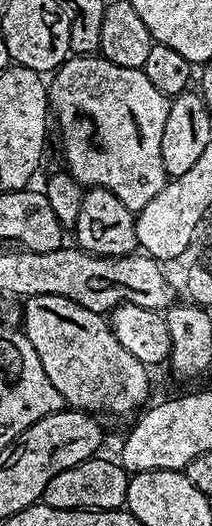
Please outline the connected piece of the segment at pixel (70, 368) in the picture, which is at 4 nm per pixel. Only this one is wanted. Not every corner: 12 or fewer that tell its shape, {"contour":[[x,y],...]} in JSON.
{"contour":[[66,296],[23,303],[22,329],[69,407],[128,414],[149,367],[105,315]]}

